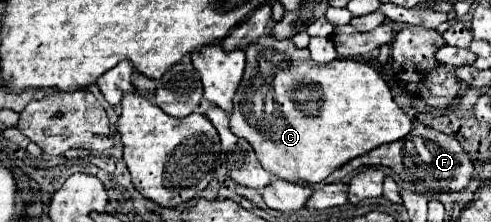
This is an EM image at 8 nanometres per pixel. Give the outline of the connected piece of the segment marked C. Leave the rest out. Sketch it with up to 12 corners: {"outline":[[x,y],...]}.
{"outline":[[254,42],[232,132],[318,184],[410,134],[370,64]]}

